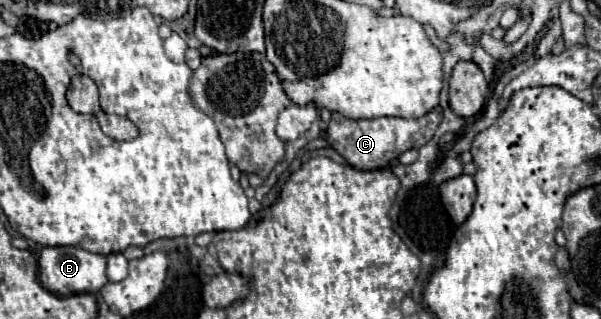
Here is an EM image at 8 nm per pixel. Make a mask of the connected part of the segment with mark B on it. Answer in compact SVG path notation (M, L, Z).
M52 246L52 248L42 248L38 256L40 264L40 278L44 286L56 294L96 294L106 282L106 256L104 254L94 254L78 246Z

